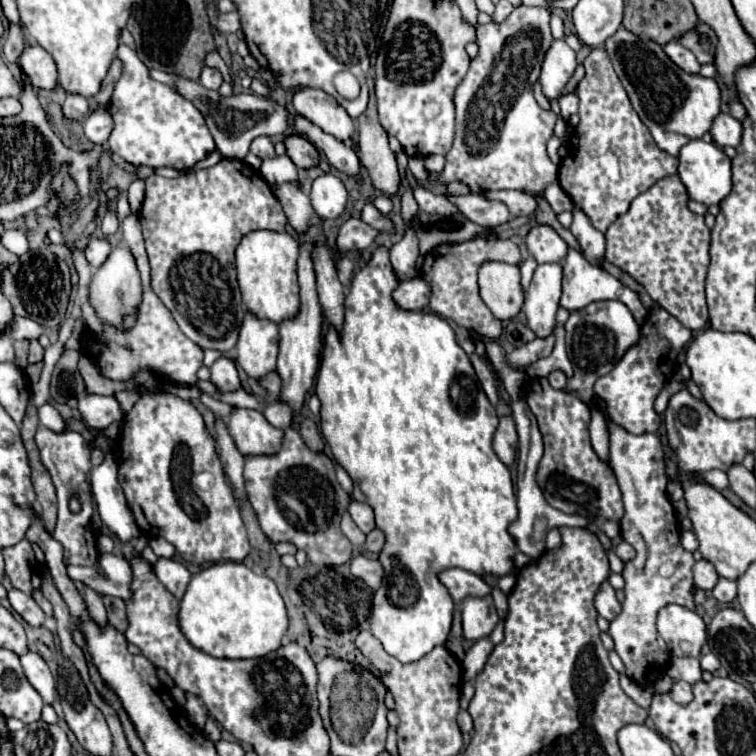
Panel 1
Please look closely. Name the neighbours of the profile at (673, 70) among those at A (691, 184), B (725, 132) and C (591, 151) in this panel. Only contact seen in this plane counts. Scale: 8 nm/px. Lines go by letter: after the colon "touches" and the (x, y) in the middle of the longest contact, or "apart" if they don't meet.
A: touches (687, 142)
B: touches (713, 120)
C: touches (633, 107)

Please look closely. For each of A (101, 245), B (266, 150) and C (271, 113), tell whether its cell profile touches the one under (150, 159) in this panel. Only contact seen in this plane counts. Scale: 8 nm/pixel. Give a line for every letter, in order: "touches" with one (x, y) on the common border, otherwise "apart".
A: apart
B: apart
C: touches (197, 110)

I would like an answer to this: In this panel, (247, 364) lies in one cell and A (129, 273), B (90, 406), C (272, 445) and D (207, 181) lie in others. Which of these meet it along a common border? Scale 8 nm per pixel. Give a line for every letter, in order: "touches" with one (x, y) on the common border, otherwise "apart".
A: apart
B: apart
C: apart
D: touches (239, 329)

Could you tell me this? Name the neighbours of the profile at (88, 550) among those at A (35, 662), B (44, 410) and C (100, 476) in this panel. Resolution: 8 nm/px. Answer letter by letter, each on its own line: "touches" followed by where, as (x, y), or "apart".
A: apart
B: touches (51, 428)
C: touches (90, 484)

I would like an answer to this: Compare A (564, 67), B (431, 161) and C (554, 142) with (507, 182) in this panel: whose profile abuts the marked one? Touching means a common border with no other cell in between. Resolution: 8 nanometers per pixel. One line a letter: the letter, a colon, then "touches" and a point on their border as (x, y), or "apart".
A: touches (543, 60)
B: touches (444, 165)
C: touches (547, 152)

